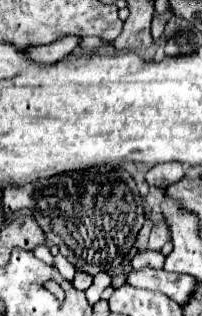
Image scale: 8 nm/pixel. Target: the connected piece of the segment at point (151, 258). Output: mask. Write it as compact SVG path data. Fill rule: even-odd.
M147 250L147 252L141 252L133 258L133 268L135 270L141 270L141 268L155 268L155 270L161 270L163 268L163 262L165 262L165 256L161 252L153 252L153 250Z

